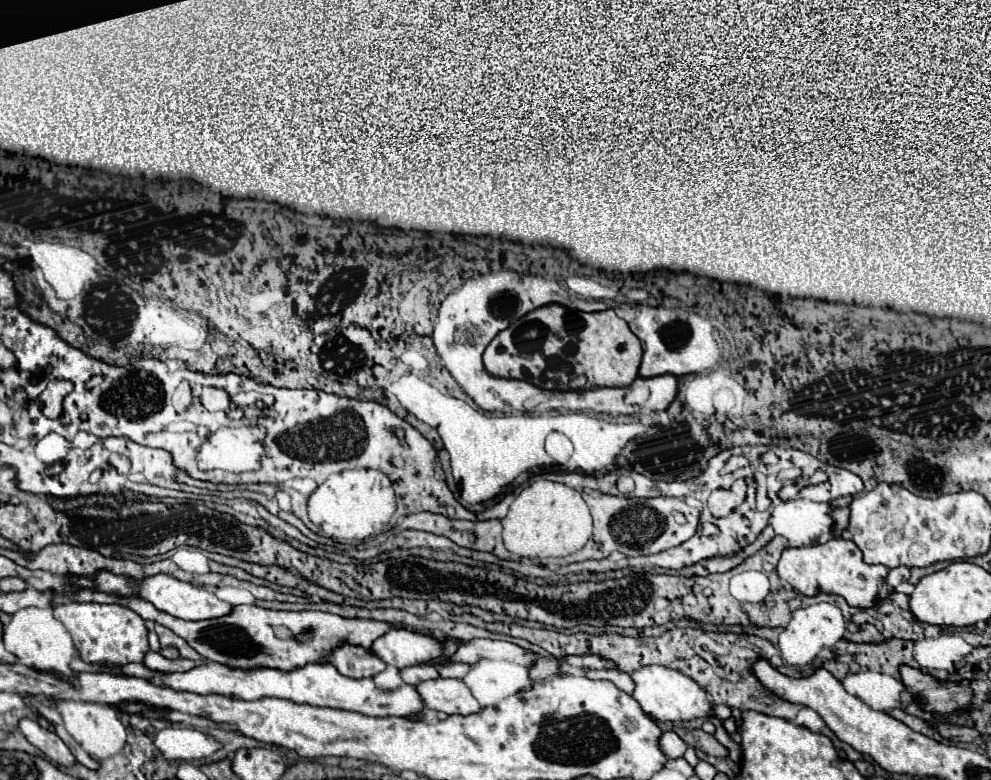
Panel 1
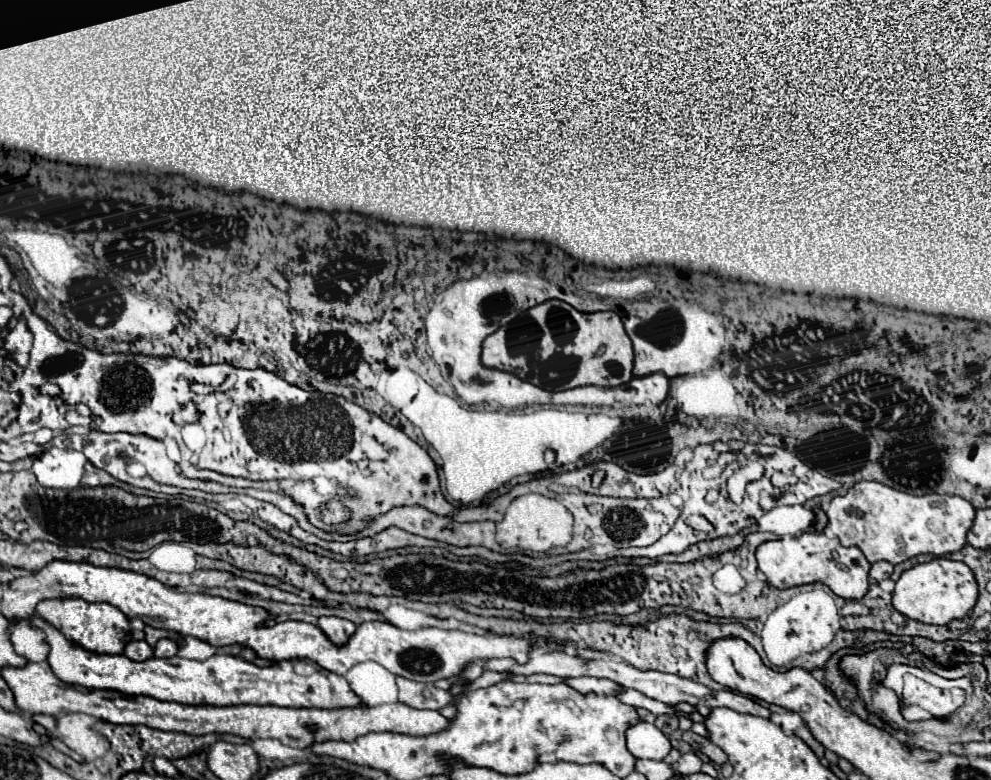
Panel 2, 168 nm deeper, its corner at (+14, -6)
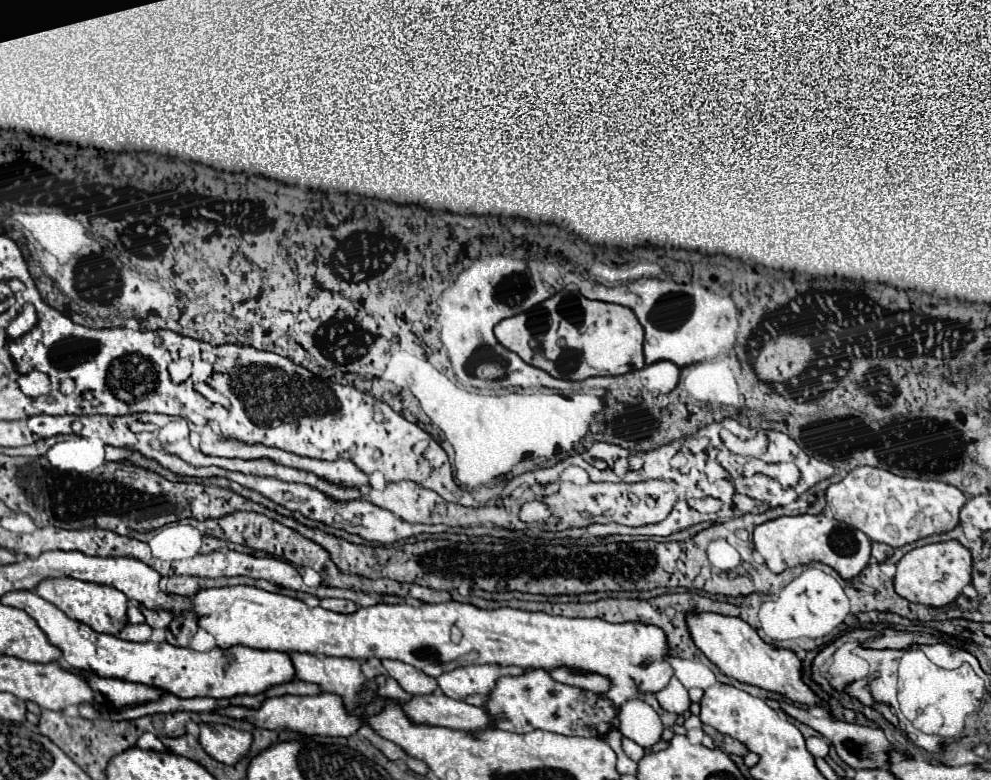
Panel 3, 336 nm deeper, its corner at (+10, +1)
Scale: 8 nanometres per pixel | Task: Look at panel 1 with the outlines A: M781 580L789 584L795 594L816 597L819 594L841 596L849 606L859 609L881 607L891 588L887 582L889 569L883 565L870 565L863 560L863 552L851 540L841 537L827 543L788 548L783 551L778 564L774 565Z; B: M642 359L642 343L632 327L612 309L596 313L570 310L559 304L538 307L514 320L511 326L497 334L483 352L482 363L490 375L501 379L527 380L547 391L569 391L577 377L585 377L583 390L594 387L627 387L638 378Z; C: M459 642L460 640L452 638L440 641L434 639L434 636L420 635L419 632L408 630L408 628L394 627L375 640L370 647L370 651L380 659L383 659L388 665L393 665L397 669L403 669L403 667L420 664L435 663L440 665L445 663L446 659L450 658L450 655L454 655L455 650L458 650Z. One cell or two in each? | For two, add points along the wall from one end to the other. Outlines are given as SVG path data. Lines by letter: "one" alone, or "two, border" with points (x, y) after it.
A: one
B: one
C: one

